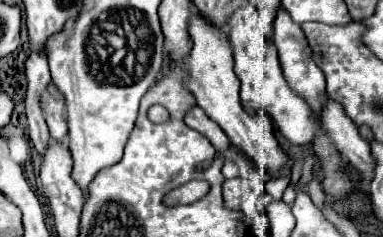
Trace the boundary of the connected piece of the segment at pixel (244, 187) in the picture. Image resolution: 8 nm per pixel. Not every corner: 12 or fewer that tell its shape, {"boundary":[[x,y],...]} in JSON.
{"boundary":[[243,177],[223,181],[223,197],[229,209],[239,209],[251,193]]}

